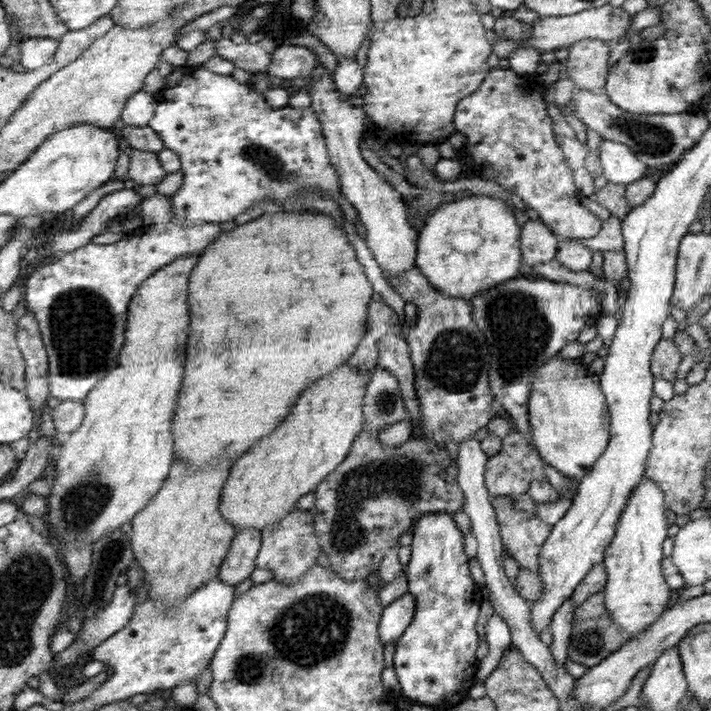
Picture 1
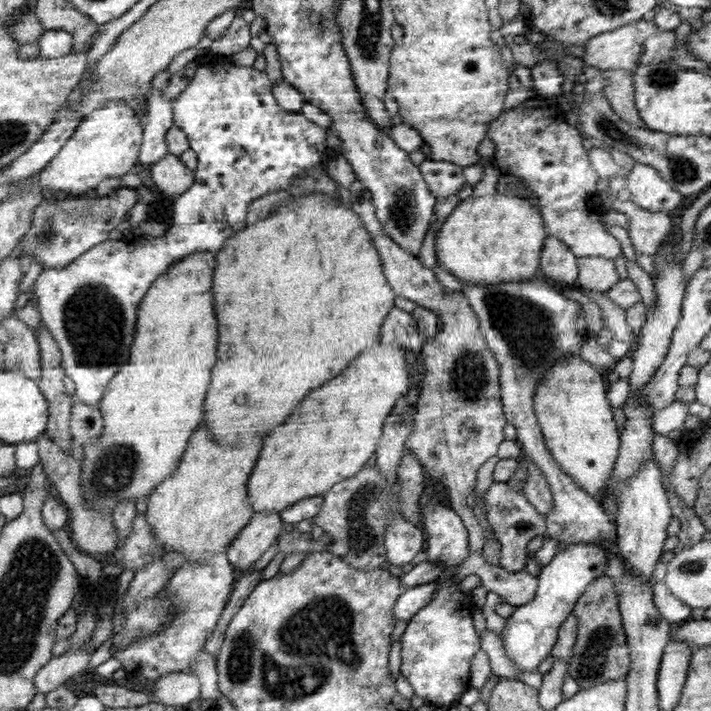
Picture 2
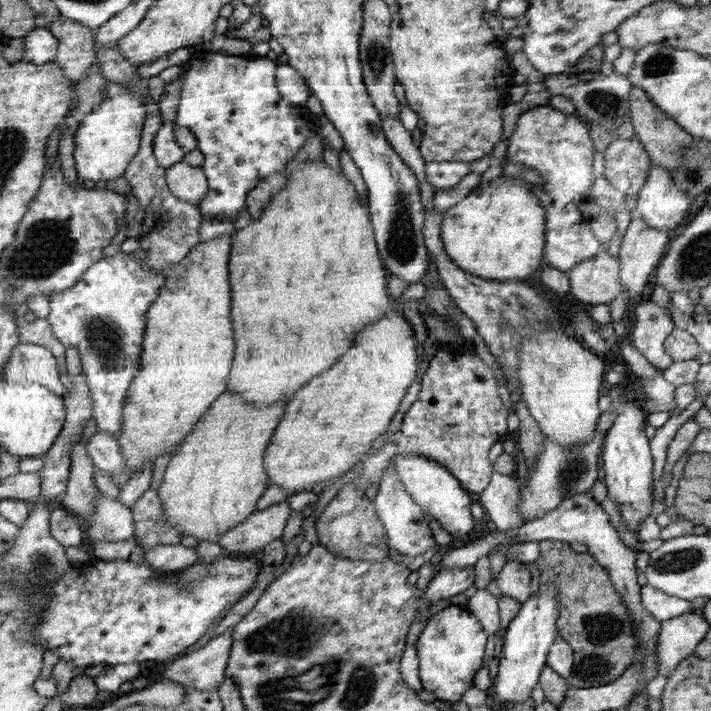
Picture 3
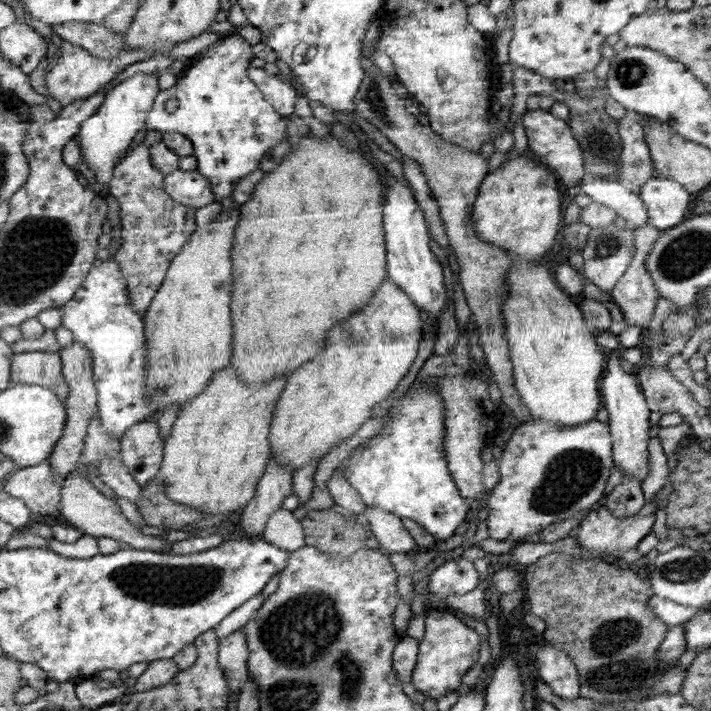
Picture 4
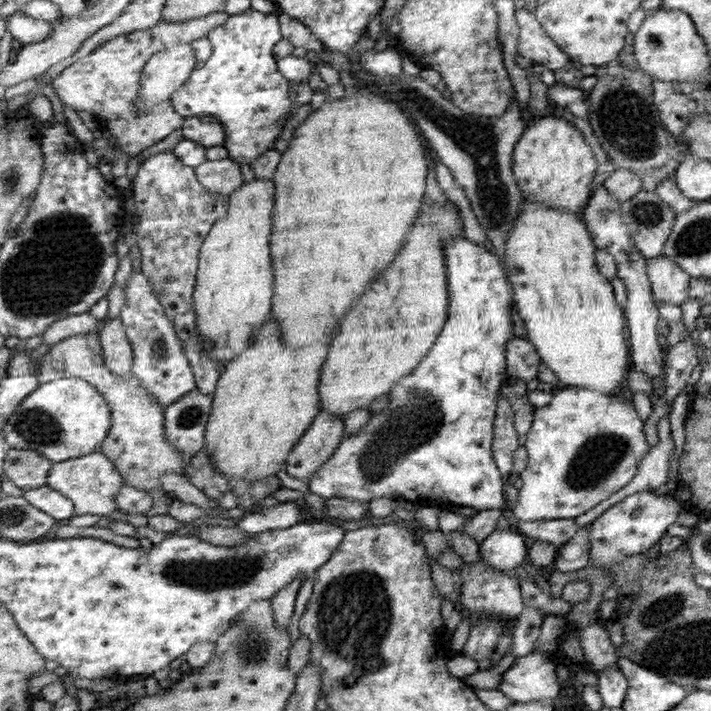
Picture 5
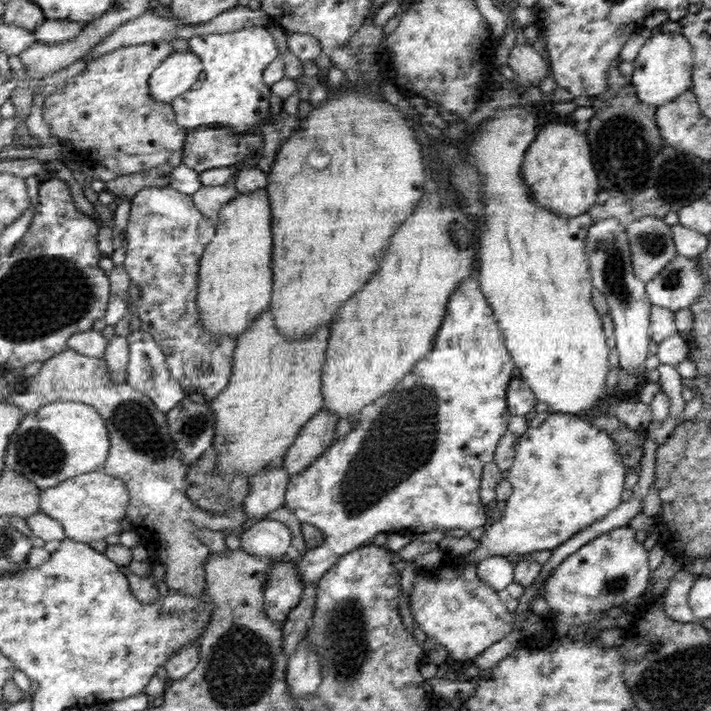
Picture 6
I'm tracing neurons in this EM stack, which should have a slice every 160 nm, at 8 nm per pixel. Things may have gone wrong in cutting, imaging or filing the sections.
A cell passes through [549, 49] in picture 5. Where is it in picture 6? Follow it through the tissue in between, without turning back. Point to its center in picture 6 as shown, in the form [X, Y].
[525, 61]

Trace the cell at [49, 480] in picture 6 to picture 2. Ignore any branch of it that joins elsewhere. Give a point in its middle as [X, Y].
[13, 408]

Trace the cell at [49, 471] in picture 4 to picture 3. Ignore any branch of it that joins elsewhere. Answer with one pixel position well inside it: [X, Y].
[26, 487]

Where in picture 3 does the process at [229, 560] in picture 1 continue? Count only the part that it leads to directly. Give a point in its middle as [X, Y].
[266, 525]

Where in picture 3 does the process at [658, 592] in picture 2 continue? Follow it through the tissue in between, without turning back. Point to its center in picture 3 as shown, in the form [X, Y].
[662, 608]

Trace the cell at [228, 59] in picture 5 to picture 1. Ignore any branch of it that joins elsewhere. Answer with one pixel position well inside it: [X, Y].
[236, 151]

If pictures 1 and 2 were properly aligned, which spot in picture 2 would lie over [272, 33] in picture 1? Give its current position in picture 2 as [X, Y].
[291, 35]

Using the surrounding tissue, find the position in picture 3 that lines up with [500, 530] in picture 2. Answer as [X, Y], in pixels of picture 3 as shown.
[506, 524]

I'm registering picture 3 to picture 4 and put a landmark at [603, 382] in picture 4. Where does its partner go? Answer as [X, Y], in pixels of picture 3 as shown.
[597, 385]

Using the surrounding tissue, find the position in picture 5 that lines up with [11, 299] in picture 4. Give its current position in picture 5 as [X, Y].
[43, 291]

